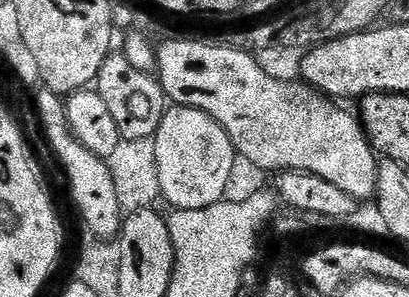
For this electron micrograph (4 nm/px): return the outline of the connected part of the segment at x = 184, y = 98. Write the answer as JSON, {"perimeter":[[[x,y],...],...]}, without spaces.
{"perimeter":[[[206,39],[206,41],[166,41],[163,45],[159,44],[157,50],[158,68],[156,70],[156,79],[162,84],[162,89],[165,91],[167,98],[175,105],[183,105],[184,107],[192,107],[196,111],[204,111],[204,115],[216,119],[216,123],[220,123],[220,127],[224,127],[228,139],[234,144],[235,154],[241,160],[243,157],[248,164],[255,165],[258,169],[278,169],[277,171],[320,175],[320,179],[328,179],[328,183],[332,183],[332,187],[340,187],[340,191],[348,191],[348,195],[352,195],[355,201],[359,203],[365,203],[366,200],[371,200],[374,197],[379,158],[374,152],[374,146],[371,145],[369,139],[366,137],[366,130],[363,129],[361,120],[355,114],[353,117],[348,110],[341,109],[338,106],[341,104],[327,99],[321,92],[311,89],[305,83],[299,83],[297,80],[295,80],[296,82],[281,81],[280,78],[273,77],[258,62],[259,58],[253,53],[245,53],[242,49],[233,49],[230,45],[216,45],[210,39]]]}

